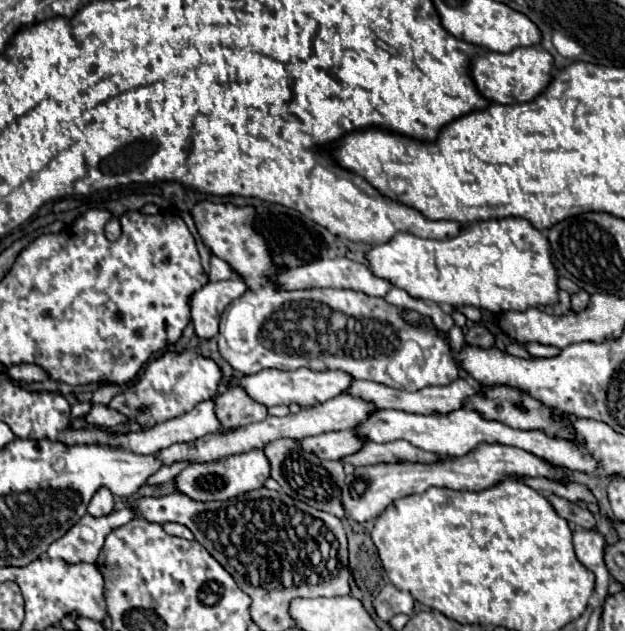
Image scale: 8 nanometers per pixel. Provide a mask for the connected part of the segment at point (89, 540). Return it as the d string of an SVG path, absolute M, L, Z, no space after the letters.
M133 506L121 508L121 510L111 512L109 516L101 516L101 518L85 514L65 536L61 536L61 540L55 540L49 546L47 556L61 558L71 564L75 564L75 562L93 564L103 548L105 536L113 528L127 524L135 516L137 516L137 512L133 512Z

